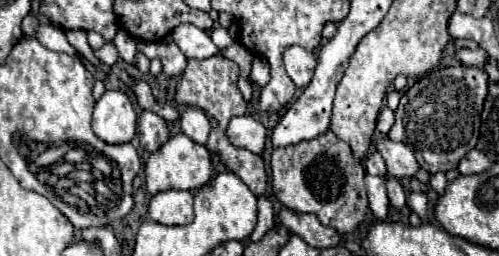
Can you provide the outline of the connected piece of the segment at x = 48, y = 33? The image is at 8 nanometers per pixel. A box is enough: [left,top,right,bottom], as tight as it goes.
[37,23,83,61]

